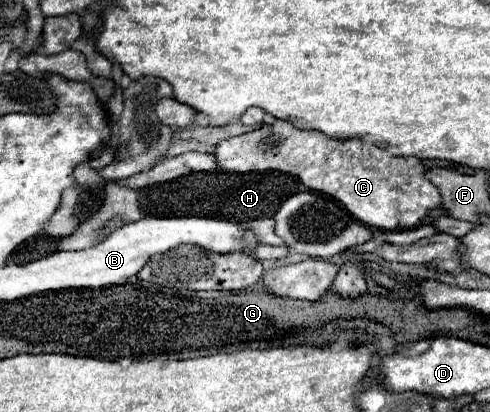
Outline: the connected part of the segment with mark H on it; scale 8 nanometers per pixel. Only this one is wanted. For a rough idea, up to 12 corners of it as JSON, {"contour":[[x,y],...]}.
{"contour":[[196,173],[140,191],[156,217],[274,217],[282,173]]}

